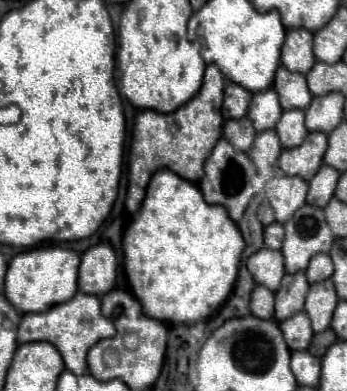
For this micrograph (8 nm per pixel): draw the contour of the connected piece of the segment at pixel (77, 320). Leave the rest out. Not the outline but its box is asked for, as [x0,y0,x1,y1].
[18,291,116,375]

